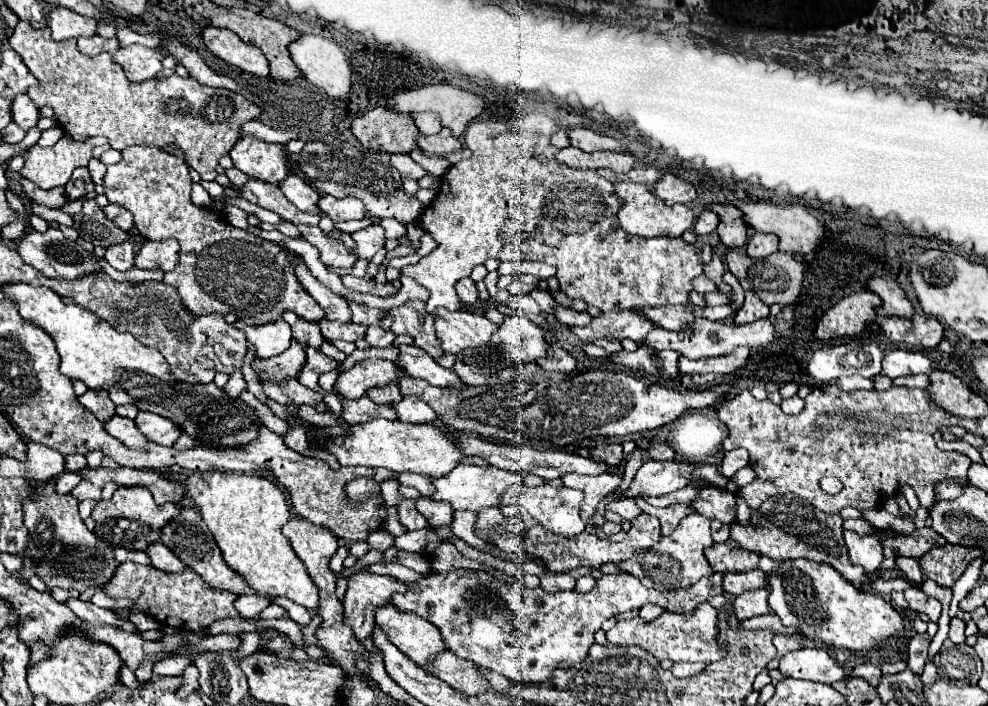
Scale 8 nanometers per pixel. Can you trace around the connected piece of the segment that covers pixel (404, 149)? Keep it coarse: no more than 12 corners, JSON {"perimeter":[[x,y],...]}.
{"perimeter":[[377,107],[351,133],[363,147],[411,153],[419,129],[407,113]]}

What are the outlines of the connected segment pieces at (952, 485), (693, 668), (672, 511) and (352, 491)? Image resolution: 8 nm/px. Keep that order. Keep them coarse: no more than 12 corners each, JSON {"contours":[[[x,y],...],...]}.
{"contours":[[[955,481],[935,487],[937,501],[955,499],[963,493]],[[673,663],[675,677],[691,677],[705,669],[705,663]],[[642,497],[635,499],[642,512],[661,521],[661,535],[671,535],[691,505],[651,507]],[[353,479],[345,487],[353,505],[379,493],[379,483]]]}

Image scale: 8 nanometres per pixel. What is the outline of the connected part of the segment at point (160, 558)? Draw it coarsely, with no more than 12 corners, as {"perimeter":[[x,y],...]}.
{"perimeter":[[163,543],[147,545],[151,565],[175,573],[183,563]]}

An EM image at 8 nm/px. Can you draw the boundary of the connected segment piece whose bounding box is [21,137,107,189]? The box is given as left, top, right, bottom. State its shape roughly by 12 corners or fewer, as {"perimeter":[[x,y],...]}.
{"perimeter":[[105,137],[33,145],[21,177],[41,189],[65,185]]}

